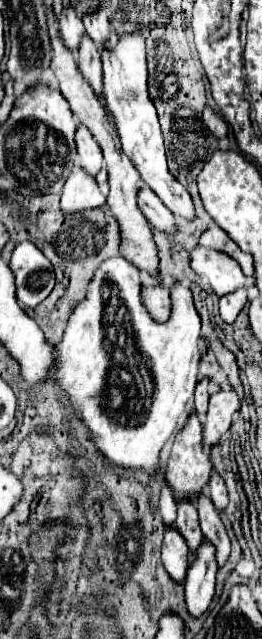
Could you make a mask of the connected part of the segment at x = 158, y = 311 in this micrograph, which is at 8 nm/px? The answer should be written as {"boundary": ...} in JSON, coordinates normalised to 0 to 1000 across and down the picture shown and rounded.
{"boundary":[[[542,448],[542,473],[595,504],[634,504],[649,495],[649,454],[626,448]]]}

